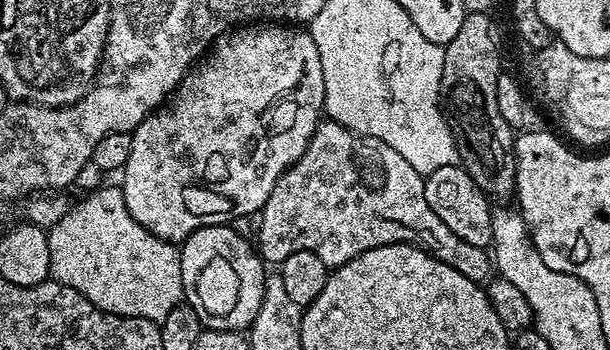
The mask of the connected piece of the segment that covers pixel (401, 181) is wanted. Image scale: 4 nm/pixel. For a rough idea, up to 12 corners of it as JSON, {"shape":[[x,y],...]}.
{"shape":[[319,121],[262,206],[267,263],[403,242],[479,284],[396,148]]}

